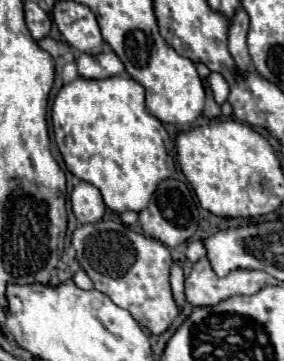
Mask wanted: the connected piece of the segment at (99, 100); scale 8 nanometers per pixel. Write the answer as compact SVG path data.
M116 75L98 81L78 77L76 81L64 85L52 105L52 127L54 127L54 139L58 143L58 149L64 157L68 171L78 179L98 187L106 207L110 207L116 213L144 211L158 183L162 179L170 179L176 173L174 157L166 149L162 137L168 135L168 131L164 129L164 123L160 119L152 117L146 111L144 87L130 77Z

